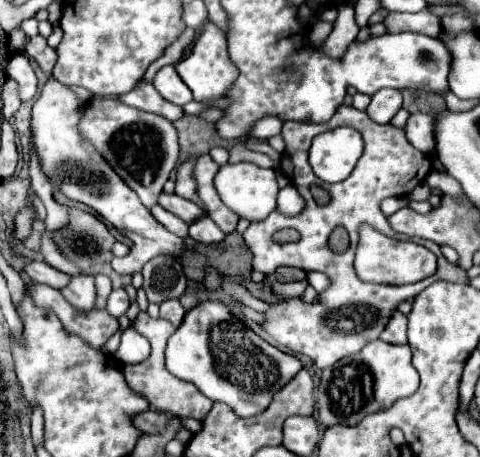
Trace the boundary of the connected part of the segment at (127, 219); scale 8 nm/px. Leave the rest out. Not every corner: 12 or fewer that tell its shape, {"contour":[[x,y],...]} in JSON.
{"contour":[[55,78],[31,112],[43,174],[133,242],[119,274],[159,254],[173,236],[81,136],[85,104]]}

